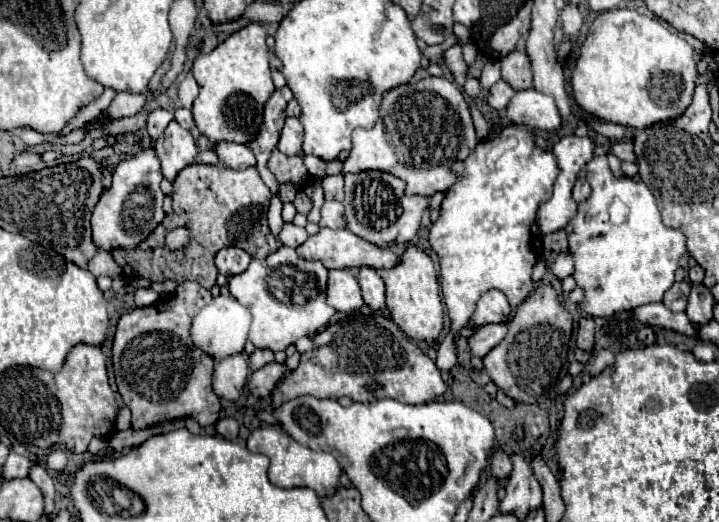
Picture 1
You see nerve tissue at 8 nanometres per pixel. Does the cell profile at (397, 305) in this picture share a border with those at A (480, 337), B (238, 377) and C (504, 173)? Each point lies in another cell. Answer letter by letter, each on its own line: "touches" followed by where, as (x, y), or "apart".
A: apart
B: apart
C: touches (439, 280)

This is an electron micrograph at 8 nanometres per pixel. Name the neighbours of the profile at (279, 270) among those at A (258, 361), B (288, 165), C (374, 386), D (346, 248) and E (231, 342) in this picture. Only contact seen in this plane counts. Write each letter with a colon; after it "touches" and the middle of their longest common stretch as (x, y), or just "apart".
A: touches (266, 348)
B: apart
C: touches (320, 330)
D: touches (311, 259)
E: touches (246, 307)

